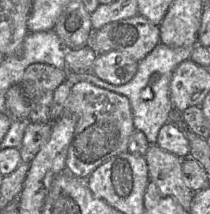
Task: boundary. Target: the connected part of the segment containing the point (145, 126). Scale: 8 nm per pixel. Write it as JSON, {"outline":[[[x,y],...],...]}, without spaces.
{"outline":[[[161,42],[147,56],[138,62],[135,76],[126,84],[113,85],[99,79],[92,71],[85,73],[66,73],[65,81],[72,84],[81,81],[90,82],[98,87],[126,96],[131,104],[133,124],[136,130],[144,133],[149,144],[155,144],[160,128],[171,121],[173,104],[170,99],[170,81],[175,68],[184,60],[188,60],[194,46],[169,47]]]}

